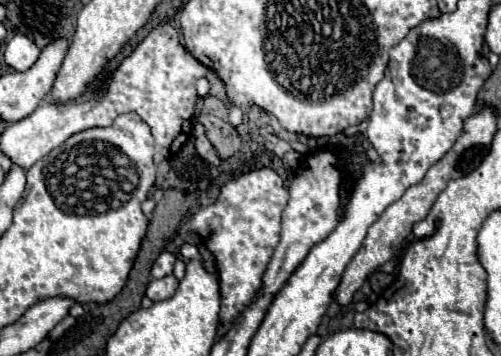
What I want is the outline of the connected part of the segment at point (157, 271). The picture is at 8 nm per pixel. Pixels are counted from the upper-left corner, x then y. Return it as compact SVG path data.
M163 251L163 253L155 259L155 263L153 263L151 277L153 277L153 279L159 279L159 277L165 277L165 275L171 275L171 273L173 273L173 263L175 263L175 255Z

